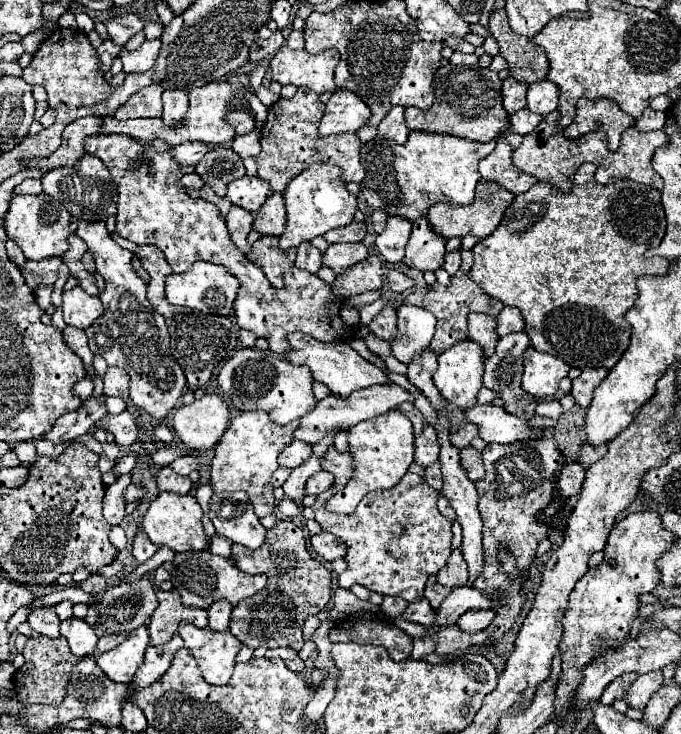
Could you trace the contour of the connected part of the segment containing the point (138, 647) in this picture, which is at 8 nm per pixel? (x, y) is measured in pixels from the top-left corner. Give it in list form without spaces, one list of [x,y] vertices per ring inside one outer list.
[[[142,625],[128,633],[124,643],[118,647],[102,653],[96,657],[96,663],[102,667],[102,671],[118,683],[130,683],[136,669],[144,661],[146,647],[150,645],[150,633],[148,625]]]

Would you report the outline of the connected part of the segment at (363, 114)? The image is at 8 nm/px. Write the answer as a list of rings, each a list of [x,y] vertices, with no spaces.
[[[336,89],[326,103],[324,115],[318,123],[318,133],[322,137],[328,135],[340,135],[348,131],[358,131],[364,121],[368,121],[370,109],[366,103],[352,91]]]

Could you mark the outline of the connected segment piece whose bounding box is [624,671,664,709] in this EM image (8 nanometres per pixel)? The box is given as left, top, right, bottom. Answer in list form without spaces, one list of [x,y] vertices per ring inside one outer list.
[[[652,671],[648,675],[640,675],[626,691],[624,703],[628,707],[634,709],[644,709],[644,705],[650,701],[650,697],[654,695],[654,691],[660,689],[660,685],[664,683],[662,679],[662,671]]]

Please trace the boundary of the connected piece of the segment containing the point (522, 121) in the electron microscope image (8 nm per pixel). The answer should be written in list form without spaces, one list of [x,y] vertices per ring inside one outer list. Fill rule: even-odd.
[[[522,109],[522,111],[516,111],[514,115],[510,115],[510,125],[512,125],[514,133],[520,133],[520,135],[532,133],[540,121],[542,121],[542,115],[532,113],[530,109]]]

